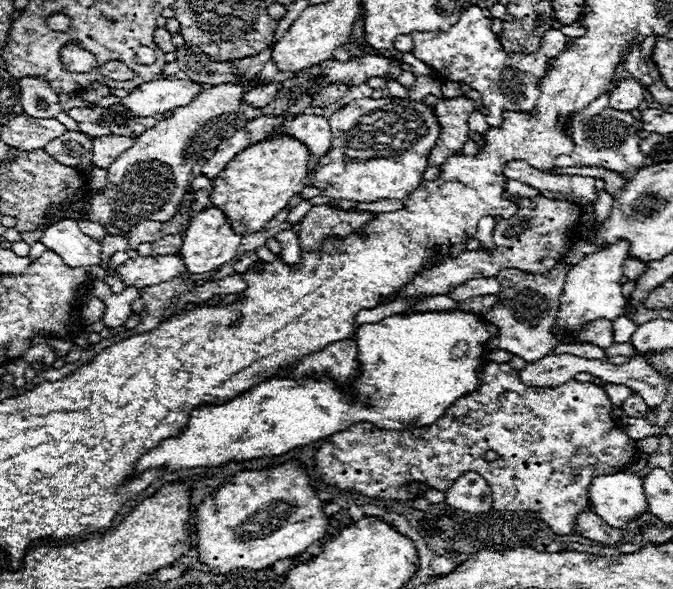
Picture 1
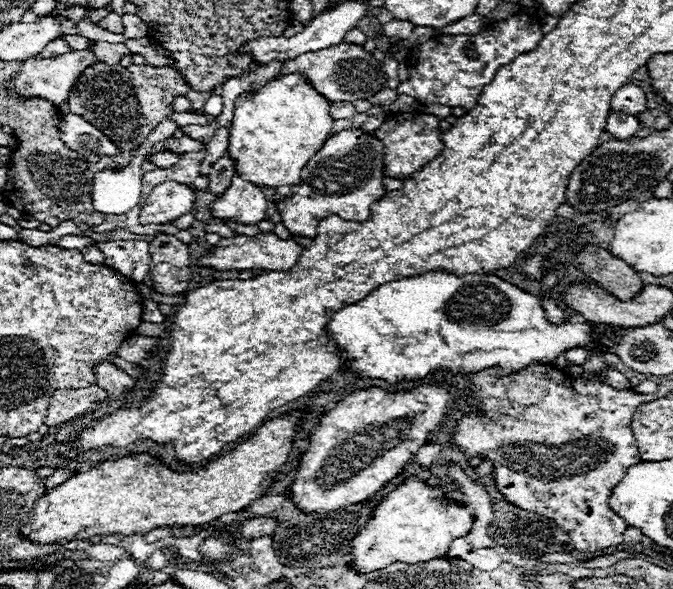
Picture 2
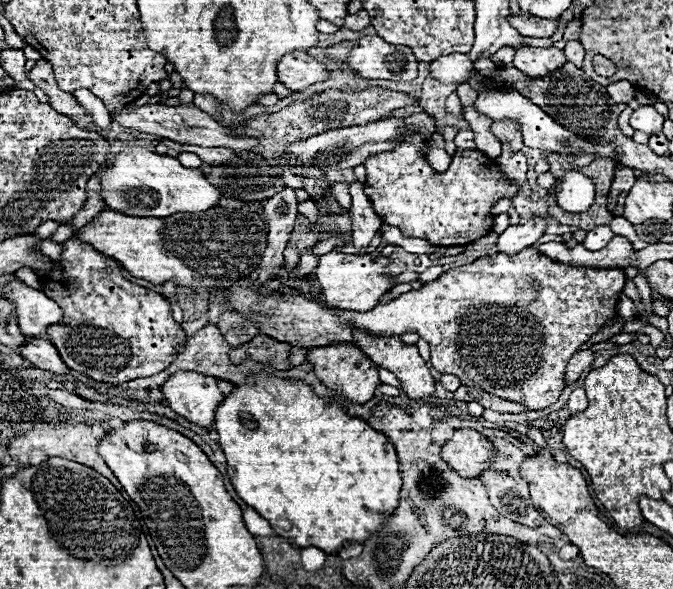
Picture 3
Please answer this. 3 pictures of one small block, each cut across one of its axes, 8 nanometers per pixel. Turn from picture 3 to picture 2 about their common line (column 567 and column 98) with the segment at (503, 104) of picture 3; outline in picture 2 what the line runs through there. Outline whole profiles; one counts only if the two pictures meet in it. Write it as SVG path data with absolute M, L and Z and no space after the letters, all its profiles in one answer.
M78 114L62 116L58 128L62 142L76 150L88 162L96 162L102 156L114 156L120 152L120 148L116 148L108 136L104 136L98 128L94 128Z

